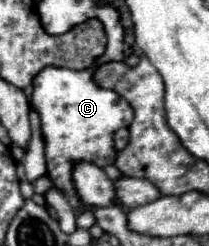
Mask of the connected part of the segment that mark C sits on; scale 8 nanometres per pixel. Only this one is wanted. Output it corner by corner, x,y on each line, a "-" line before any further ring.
55,67
55,73
39,73
33,81
31,105
41,115
47,173
53,185
67,195
75,195
71,183
71,161
91,161
99,167
113,163
113,133
121,127
129,127
133,121
133,109
129,103
113,89
99,87
93,79
93,71
95,69
71,71

